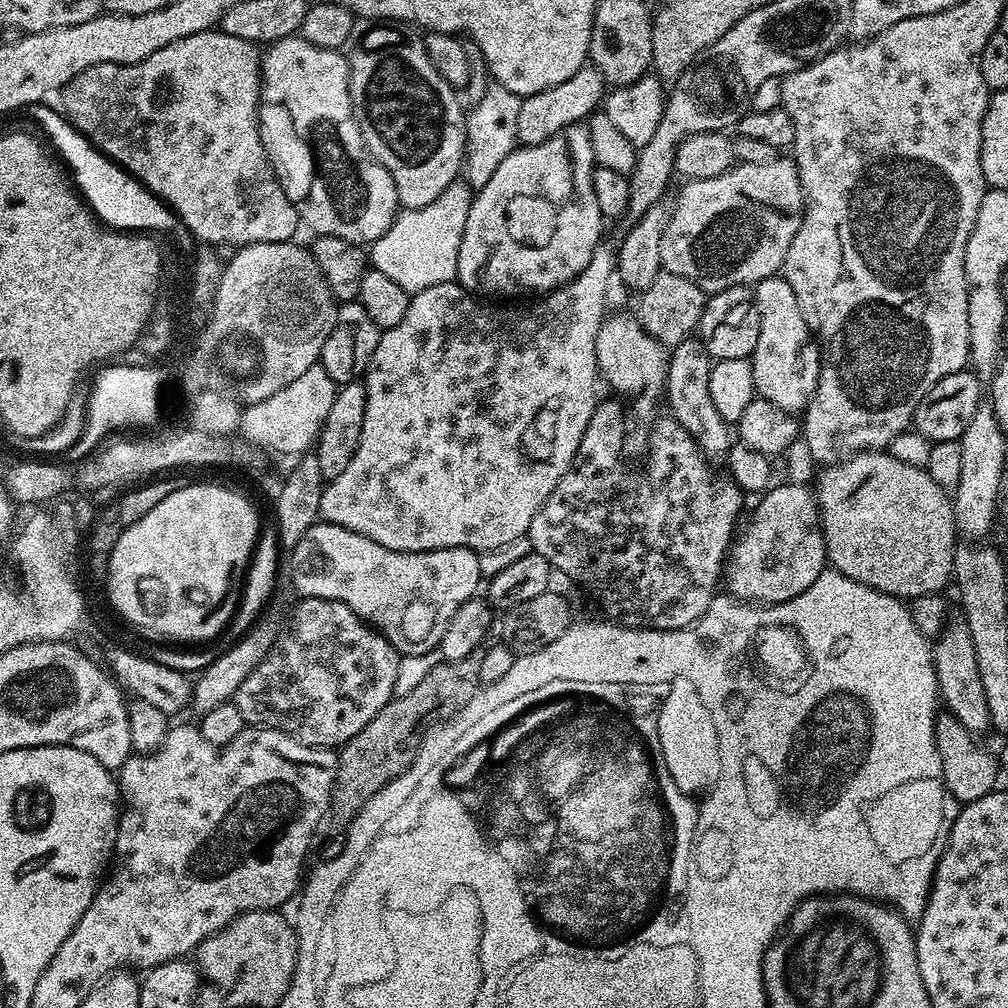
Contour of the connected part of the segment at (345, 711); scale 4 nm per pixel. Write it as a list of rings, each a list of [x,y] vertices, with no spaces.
[[[313,596],[299,602],[262,662],[238,686],[234,703],[245,725],[277,728],[303,744],[336,750],[392,701],[401,655],[350,606]]]

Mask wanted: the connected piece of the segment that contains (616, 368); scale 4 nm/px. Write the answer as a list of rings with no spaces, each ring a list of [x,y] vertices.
[[[609,315],[605,319],[596,339],[596,366],[603,383],[605,380],[614,391],[621,392],[616,394],[621,397],[636,396],[632,400],[632,412],[638,419],[651,421],[657,415],[656,399],[659,396],[661,399],[664,392],[666,349],[654,337],[646,334],[635,316]]]

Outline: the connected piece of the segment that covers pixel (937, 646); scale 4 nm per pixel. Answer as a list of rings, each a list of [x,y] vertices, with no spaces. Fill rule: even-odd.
[[[963,622],[954,624],[935,637],[932,644],[932,665],[940,687],[940,700],[943,707],[944,704],[948,707],[945,709],[951,716],[958,718],[958,722],[966,726],[966,730],[981,734],[980,732],[992,728],[990,706],[986,704],[986,690],[982,687],[982,677],[978,675],[978,658],[974,655],[974,641],[970,638],[970,630]]]

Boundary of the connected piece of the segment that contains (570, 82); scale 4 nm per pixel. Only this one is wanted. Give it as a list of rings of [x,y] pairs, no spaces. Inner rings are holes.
[[[585,66],[566,78],[566,82],[558,82],[558,86],[550,86],[550,90],[523,97],[518,115],[517,141],[521,145],[546,142],[546,138],[558,134],[566,126],[591,116],[601,107],[605,95],[606,85],[600,73],[591,66]]]

